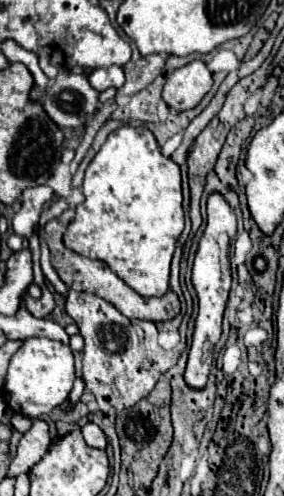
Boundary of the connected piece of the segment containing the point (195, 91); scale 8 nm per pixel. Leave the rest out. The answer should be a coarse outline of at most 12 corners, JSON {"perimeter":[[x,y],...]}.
{"perimeter":[[194,60],[168,76],[162,100],[174,112],[194,108],[212,74]]}

